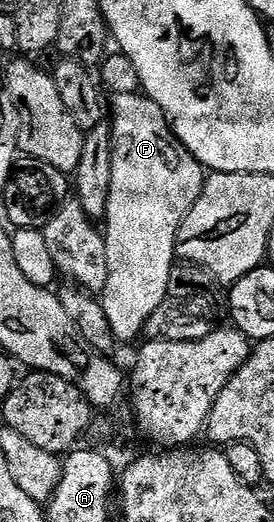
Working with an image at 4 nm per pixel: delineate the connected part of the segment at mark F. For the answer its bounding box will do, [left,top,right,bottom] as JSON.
[101,93,205,344]

